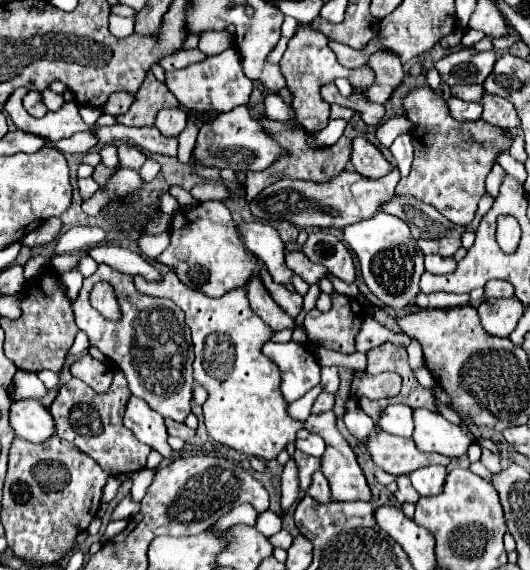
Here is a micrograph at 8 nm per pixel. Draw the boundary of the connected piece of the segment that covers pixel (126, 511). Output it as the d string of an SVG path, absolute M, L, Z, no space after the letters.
M131 495L124 497L112 513L111 521L128 520L140 511L140 502L134 502Z

